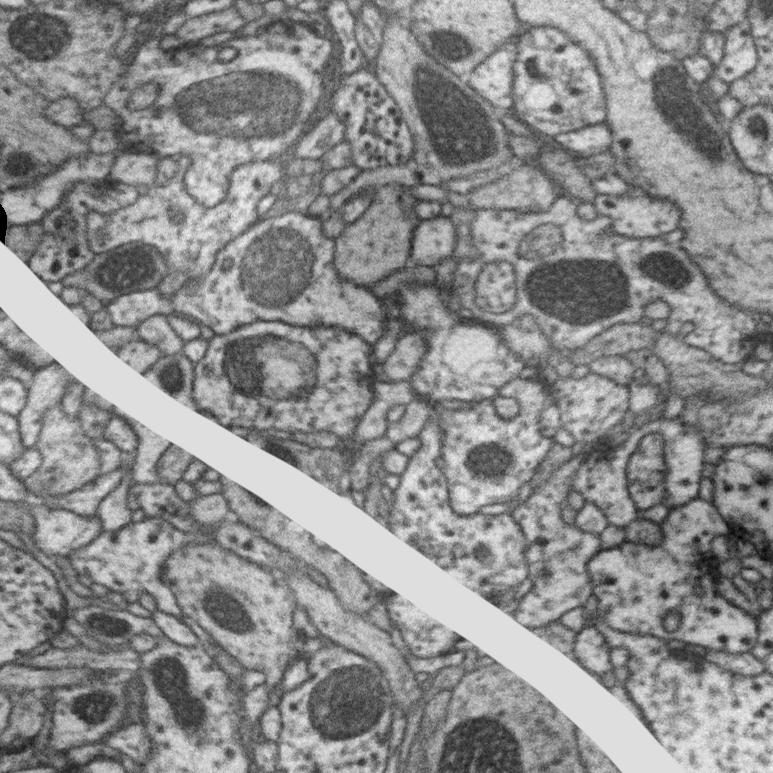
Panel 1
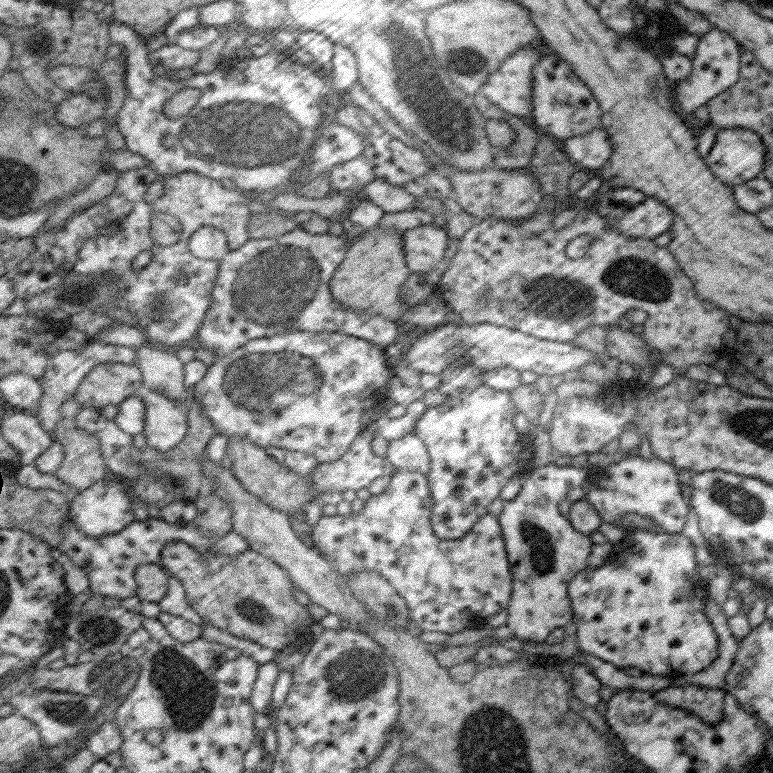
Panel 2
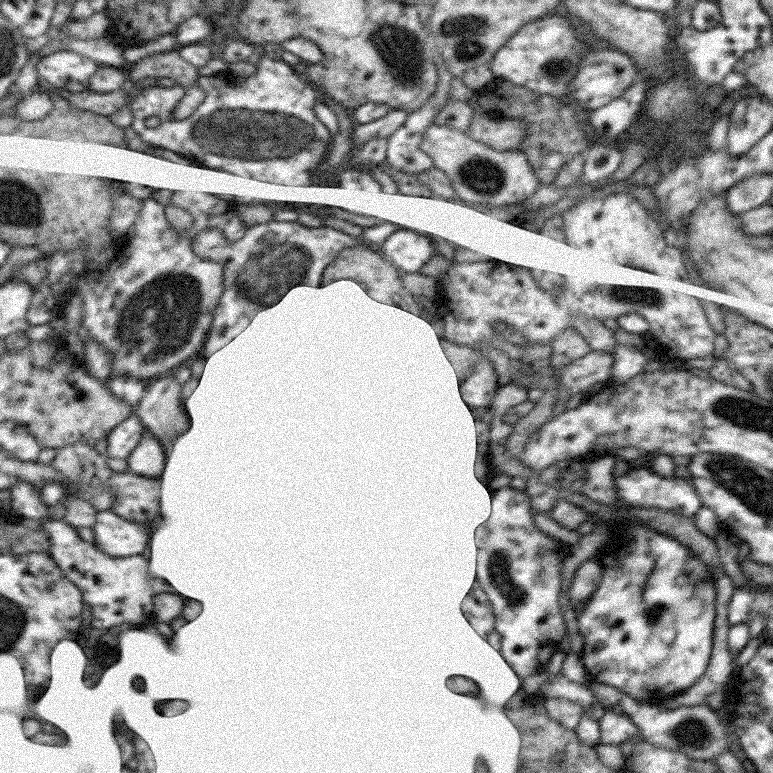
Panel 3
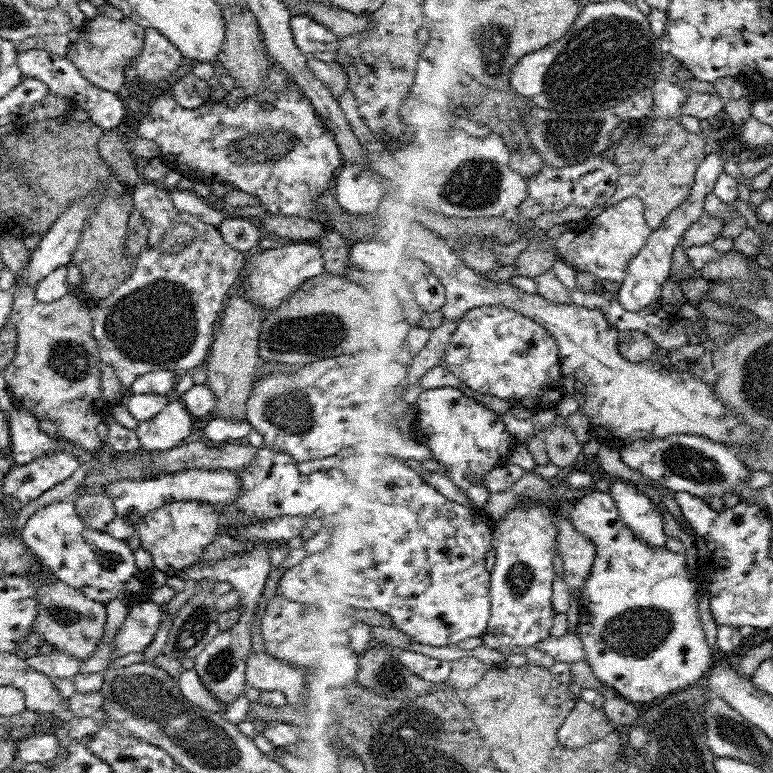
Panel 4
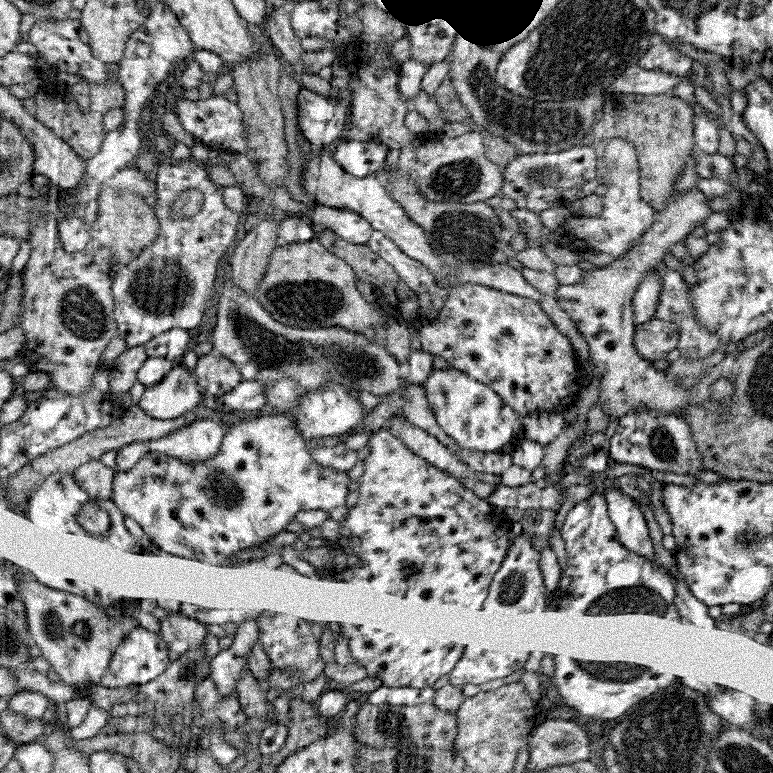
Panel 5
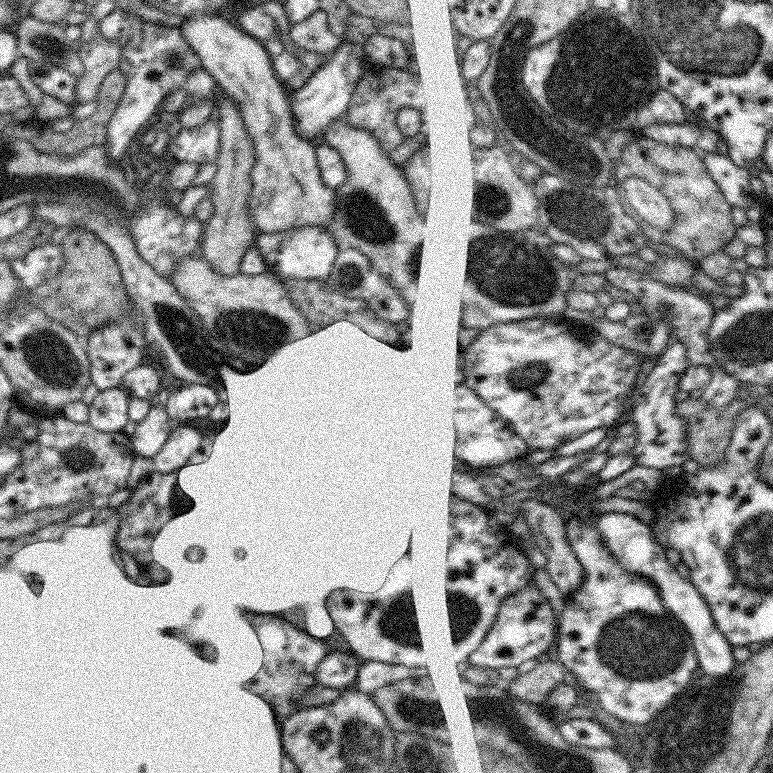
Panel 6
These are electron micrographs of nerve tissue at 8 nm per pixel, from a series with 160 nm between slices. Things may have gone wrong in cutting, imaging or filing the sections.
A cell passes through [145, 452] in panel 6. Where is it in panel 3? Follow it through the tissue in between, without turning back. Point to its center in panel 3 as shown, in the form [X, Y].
[148, 460]

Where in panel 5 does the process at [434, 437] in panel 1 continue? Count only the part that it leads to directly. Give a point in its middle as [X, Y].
[425, 562]

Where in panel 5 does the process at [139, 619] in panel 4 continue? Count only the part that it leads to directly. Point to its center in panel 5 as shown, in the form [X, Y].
[144, 655]

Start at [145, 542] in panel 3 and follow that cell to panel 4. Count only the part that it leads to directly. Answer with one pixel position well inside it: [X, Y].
[134, 499]

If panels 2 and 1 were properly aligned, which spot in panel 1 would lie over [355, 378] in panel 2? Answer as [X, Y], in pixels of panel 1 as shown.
[353, 368]

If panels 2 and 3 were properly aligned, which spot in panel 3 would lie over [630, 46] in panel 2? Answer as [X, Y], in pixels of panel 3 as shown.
[655, 7]

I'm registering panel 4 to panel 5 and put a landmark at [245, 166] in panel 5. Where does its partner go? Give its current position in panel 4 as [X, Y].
[241, 191]

